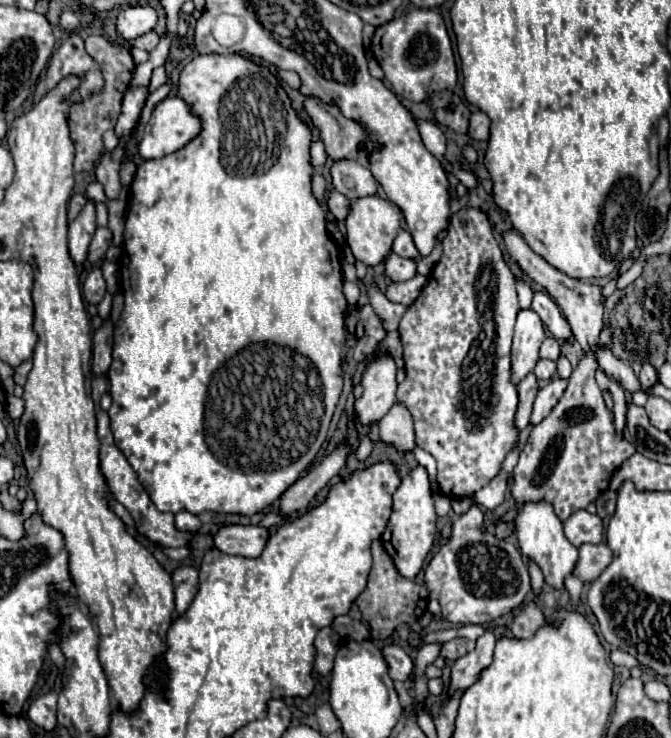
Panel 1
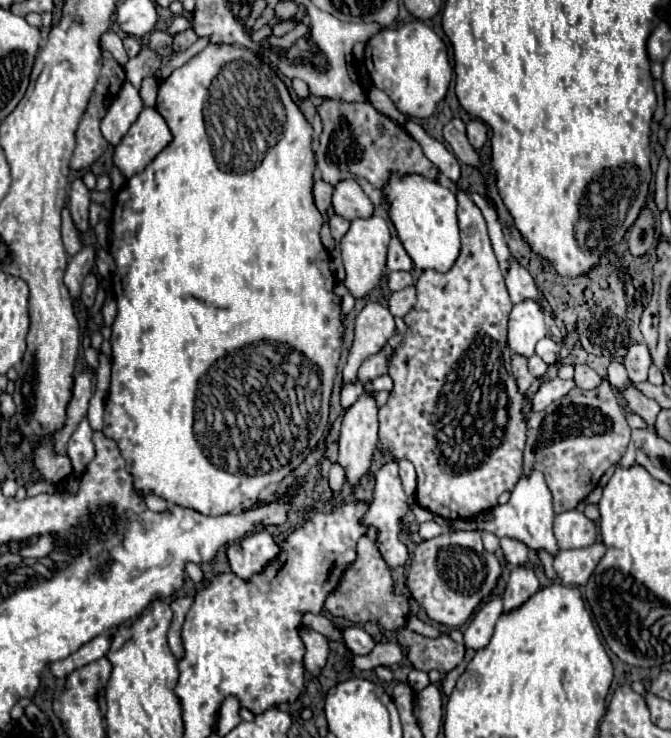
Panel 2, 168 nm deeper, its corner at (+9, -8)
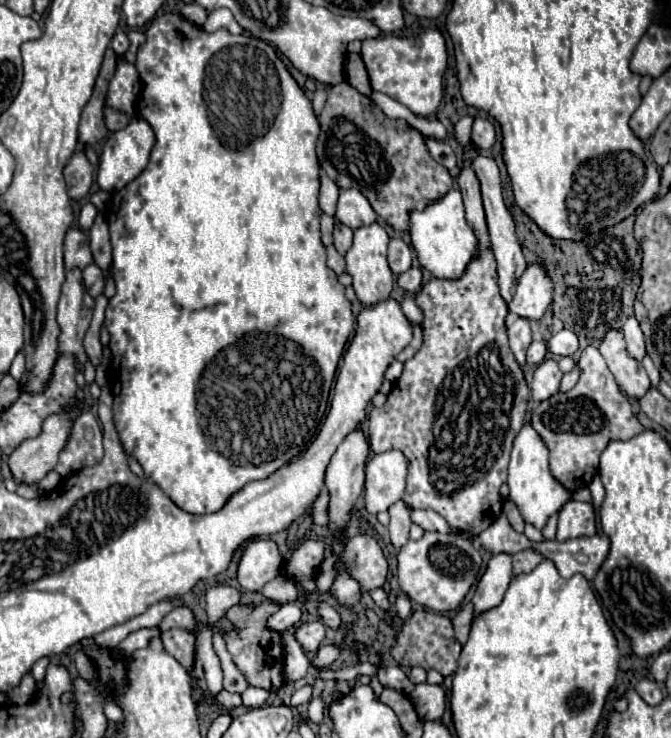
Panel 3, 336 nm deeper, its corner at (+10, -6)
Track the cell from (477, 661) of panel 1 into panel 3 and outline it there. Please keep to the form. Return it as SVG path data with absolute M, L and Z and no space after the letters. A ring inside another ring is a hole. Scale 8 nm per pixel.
M494 554L488 560L488 566L478 580L476 594L472 598L474 602L474 614L480 614L480 610L490 610L492 606L500 604L500 598L508 590L508 582L512 578L512 556L510 554Z

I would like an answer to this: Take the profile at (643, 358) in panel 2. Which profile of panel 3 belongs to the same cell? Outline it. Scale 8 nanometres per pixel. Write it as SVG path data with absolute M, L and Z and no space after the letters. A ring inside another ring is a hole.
M630 316L630 318L624 322L622 332L624 332L626 344L628 344L628 352L632 354L632 358L642 360L644 354L646 354L646 346L644 346L644 336L642 336L642 330L640 330L640 326L638 326L638 320L636 320L634 316Z

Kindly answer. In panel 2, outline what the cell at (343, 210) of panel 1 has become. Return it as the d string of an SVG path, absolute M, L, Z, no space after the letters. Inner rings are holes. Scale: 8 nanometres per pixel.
M337 214L329 216L329 228L331 228L331 234L333 234L335 240L341 240L341 236L349 230L349 224L351 224L349 220L345 220L345 218L337 216Z

